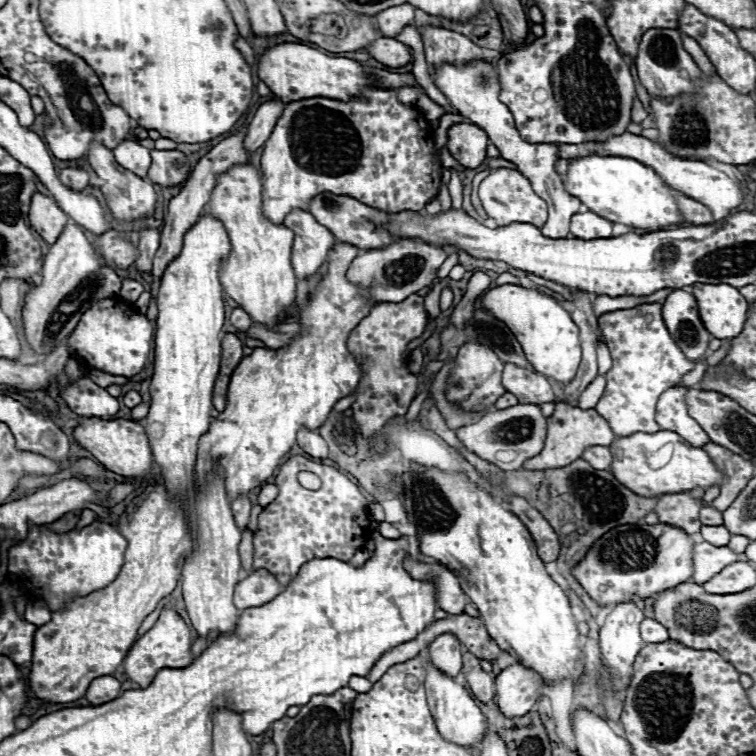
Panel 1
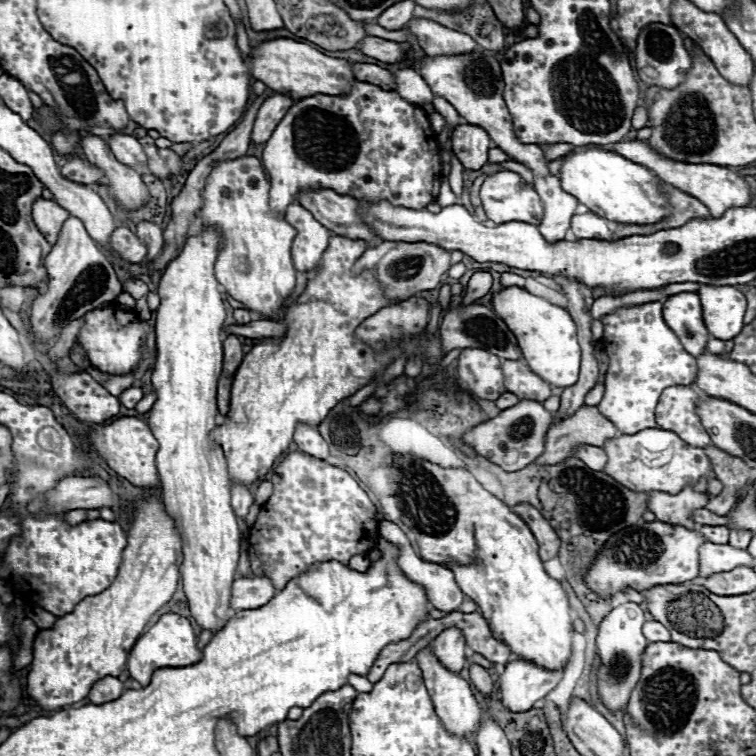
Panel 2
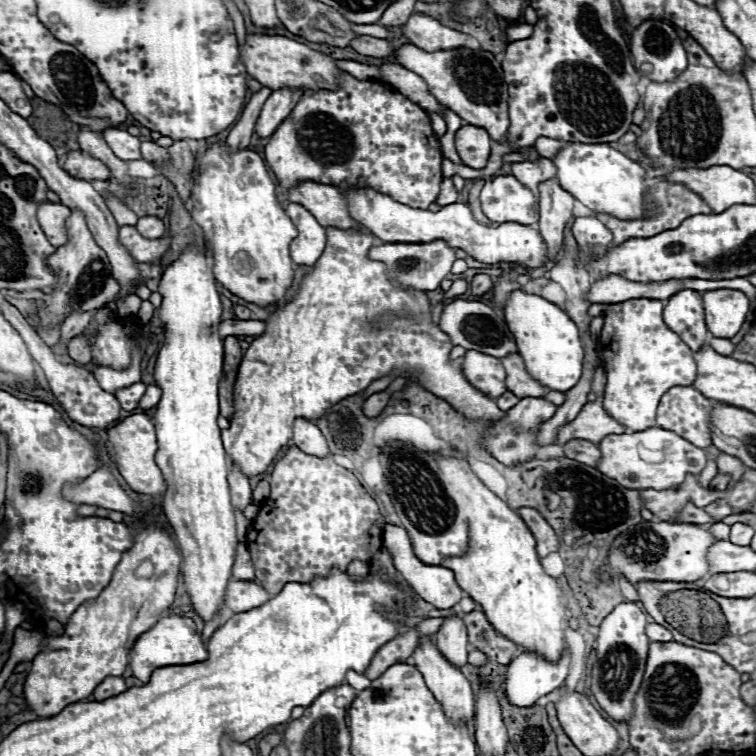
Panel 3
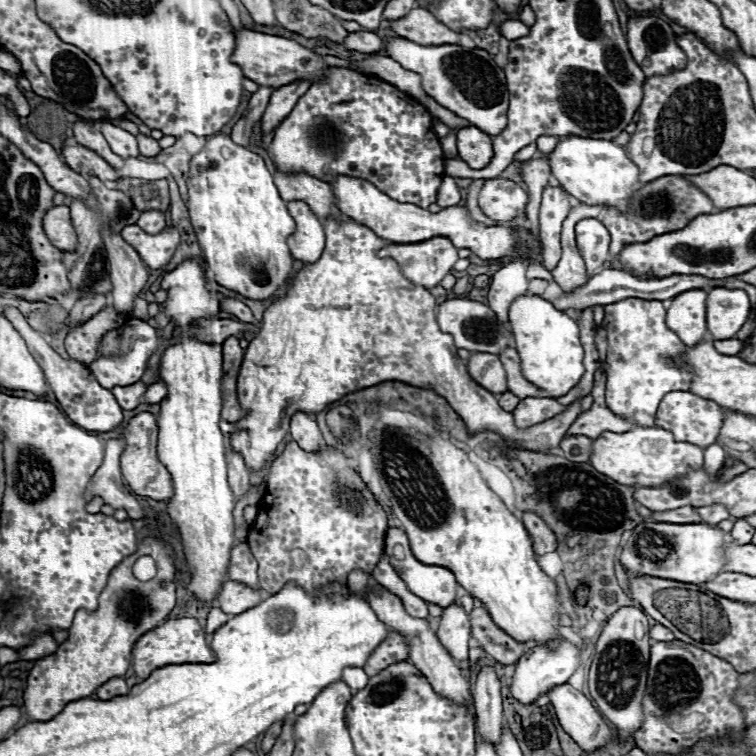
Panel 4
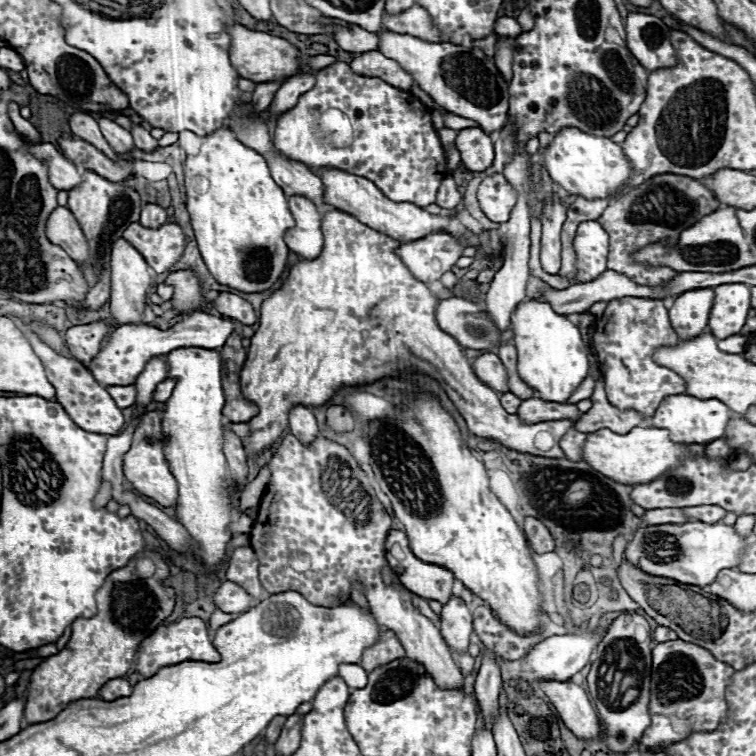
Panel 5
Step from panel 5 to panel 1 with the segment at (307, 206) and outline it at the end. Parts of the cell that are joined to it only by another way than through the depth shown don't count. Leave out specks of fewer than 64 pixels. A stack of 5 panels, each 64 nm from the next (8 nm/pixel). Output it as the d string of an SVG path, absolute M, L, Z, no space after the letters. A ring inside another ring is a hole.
M300 208L286 216L284 226L294 230L292 268L296 276L298 278L312 276L324 264L328 250L334 246L336 238L328 228L318 224L310 212Z

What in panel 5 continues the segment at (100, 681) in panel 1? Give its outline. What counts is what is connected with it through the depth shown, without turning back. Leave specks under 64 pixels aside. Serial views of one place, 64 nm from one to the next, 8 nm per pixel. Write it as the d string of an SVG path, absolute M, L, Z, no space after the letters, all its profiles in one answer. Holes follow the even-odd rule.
M116 678L116 680L110 680L108 684L104 684L104 688L100 690L100 698L106 700L106 702L112 702L112 700L118 700L118 698L124 698L124 696L130 696L132 694L132 686L126 678Z

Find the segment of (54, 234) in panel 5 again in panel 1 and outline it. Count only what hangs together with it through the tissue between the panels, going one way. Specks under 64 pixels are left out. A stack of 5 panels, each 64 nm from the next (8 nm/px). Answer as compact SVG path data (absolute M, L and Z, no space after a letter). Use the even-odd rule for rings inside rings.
M36 192L32 196L32 206L30 206L30 224L32 228L48 242L48 244L54 244L60 236L60 232L64 230L66 222L68 222L68 216L58 208L58 204L48 198L48 196L42 196L40 192Z

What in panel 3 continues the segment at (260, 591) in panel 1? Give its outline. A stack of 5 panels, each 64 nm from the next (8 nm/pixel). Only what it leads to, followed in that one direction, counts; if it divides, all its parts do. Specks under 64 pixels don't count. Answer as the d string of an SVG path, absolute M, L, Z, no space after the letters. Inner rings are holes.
M230 580L226 588L226 600L224 606L232 610L234 614L252 610L256 606L262 606L266 600L270 600L270 594L256 582L242 582L242 580Z

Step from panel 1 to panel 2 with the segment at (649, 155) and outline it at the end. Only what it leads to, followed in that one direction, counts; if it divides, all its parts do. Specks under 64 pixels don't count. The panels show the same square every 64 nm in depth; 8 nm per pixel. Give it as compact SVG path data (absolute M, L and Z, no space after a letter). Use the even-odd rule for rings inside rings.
M622 140L614 144L614 150L622 156L626 156L628 160L634 160L646 168L650 168L652 172L656 172L656 176L664 182L670 184L674 188L680 188L692 196L696 196L698 200L702 200L702 204L706 204L712 212L712 216L722 216L728 208L732 206L748 206L752 200L750 194L750 184L746 182L744 176L730 172L724 166L716 166L716 164L684 164L684 162L674 162L674 160L666 160L660 154L656 154L646 142L642 140Z

